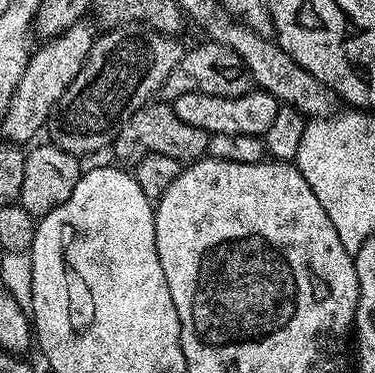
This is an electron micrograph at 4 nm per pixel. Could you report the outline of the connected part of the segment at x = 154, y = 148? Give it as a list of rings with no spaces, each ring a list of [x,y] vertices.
[[[151,101],[136,109],[132,117],[128,117],[113,141],[112,152],[114,151],[116,158],[123,159],[118,161],[130,163],[126,165],[137,164],[145,155],[176,157],[176,161],[189,165],[207,154],[210,137],[209,131],[196,129],[196,125],[188,125],[188,121],[180,121],[169,102]]]

